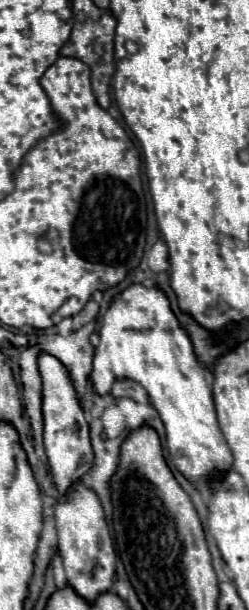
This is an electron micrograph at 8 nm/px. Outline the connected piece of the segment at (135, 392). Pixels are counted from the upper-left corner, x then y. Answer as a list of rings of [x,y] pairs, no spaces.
[[[117,380],[117,382],[113,384],[113,388],[111,388],[111,394],[113,394],[115,398],[127,396],[127,398],[135,398],[135,402],[149,402],[147,392],[143,390],[143,386],[139,386],[139,384],[133,382],[133,380]]]

